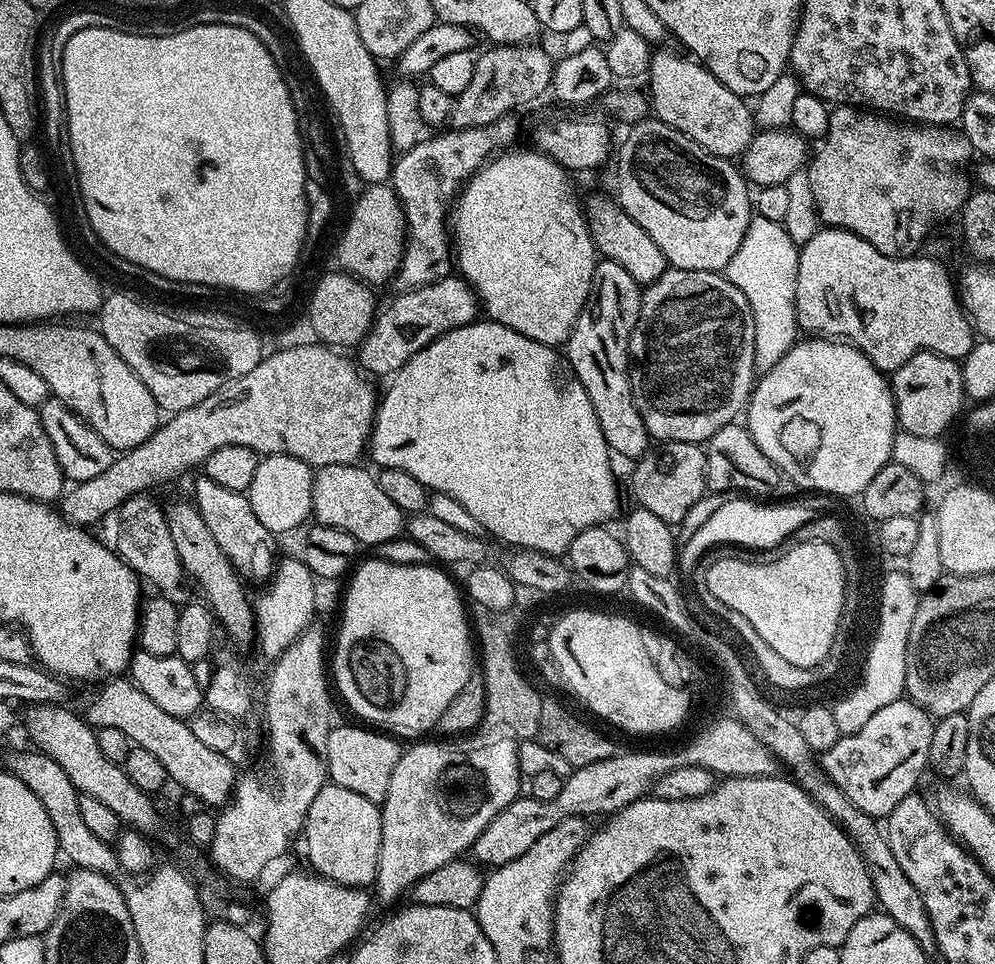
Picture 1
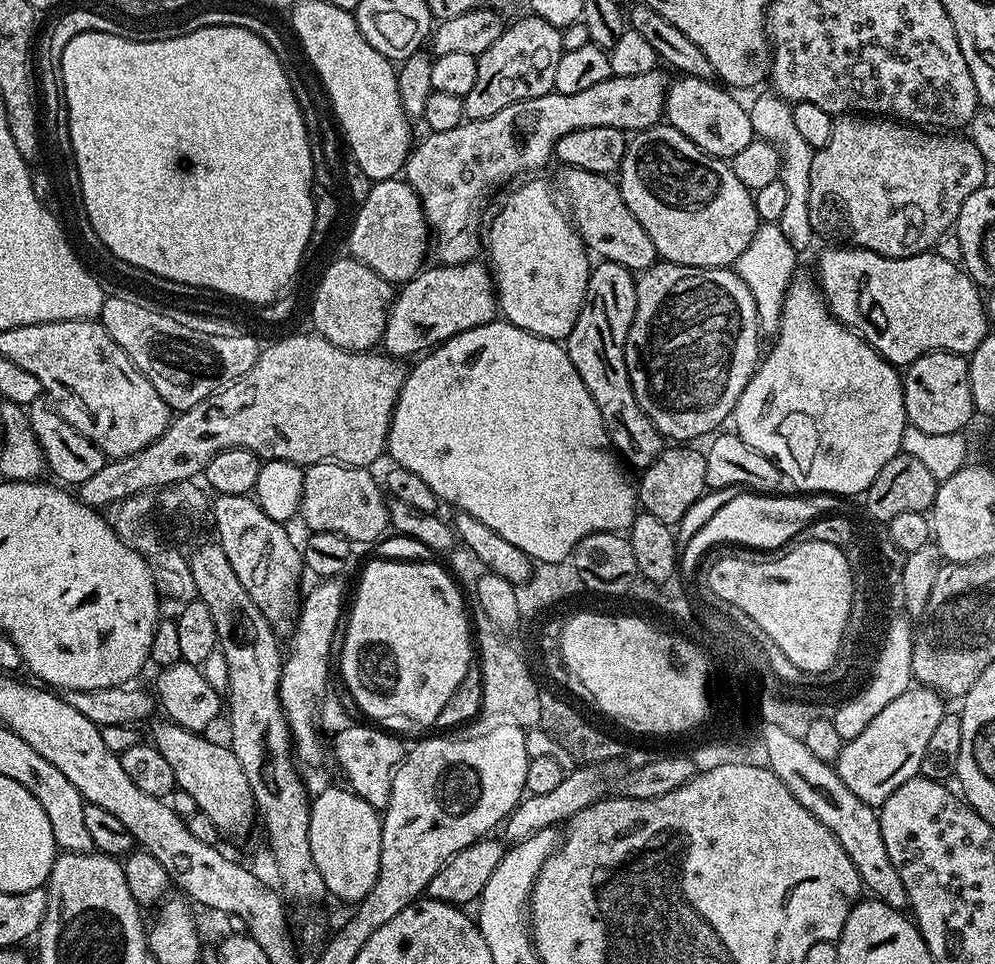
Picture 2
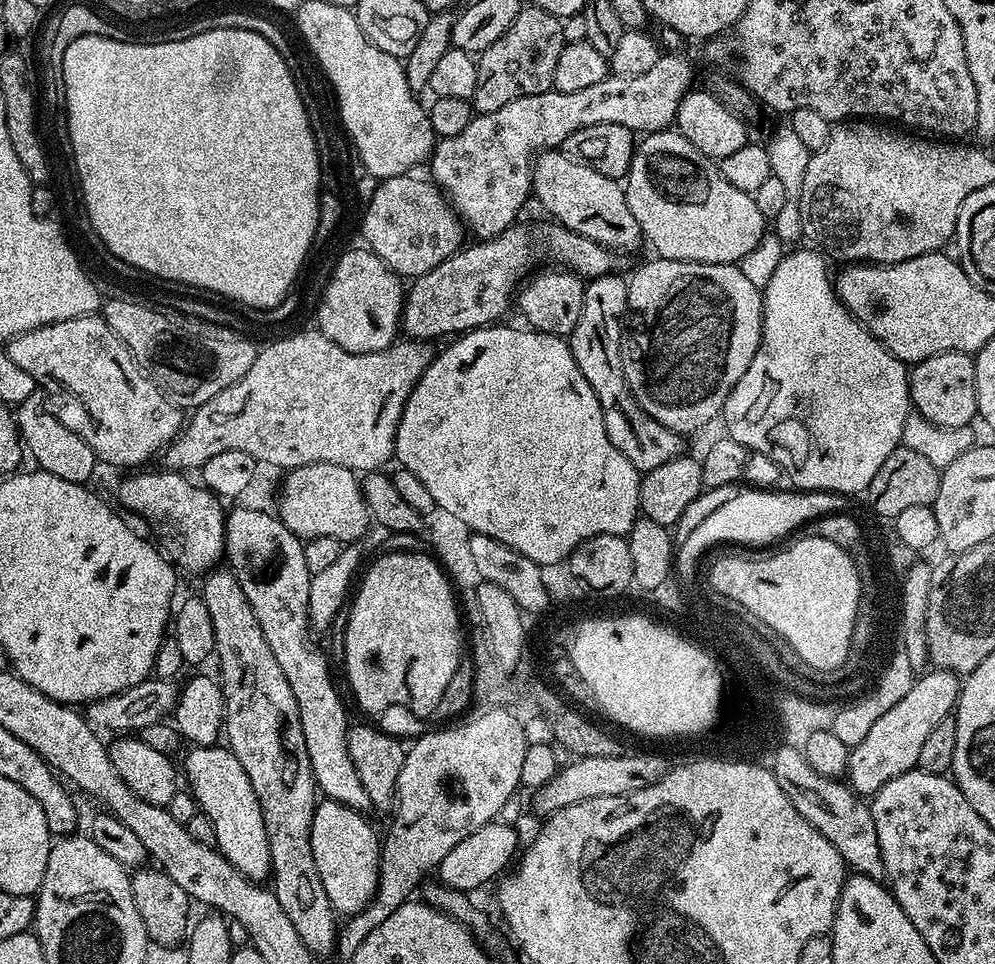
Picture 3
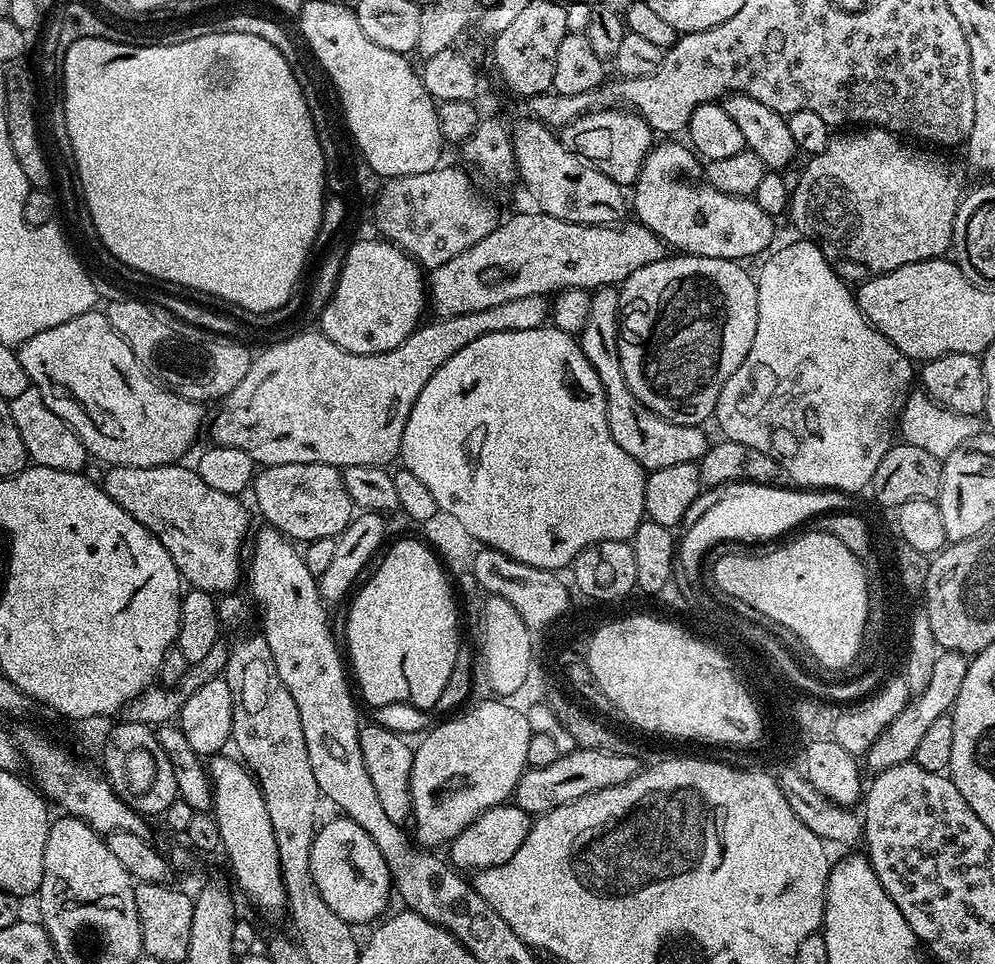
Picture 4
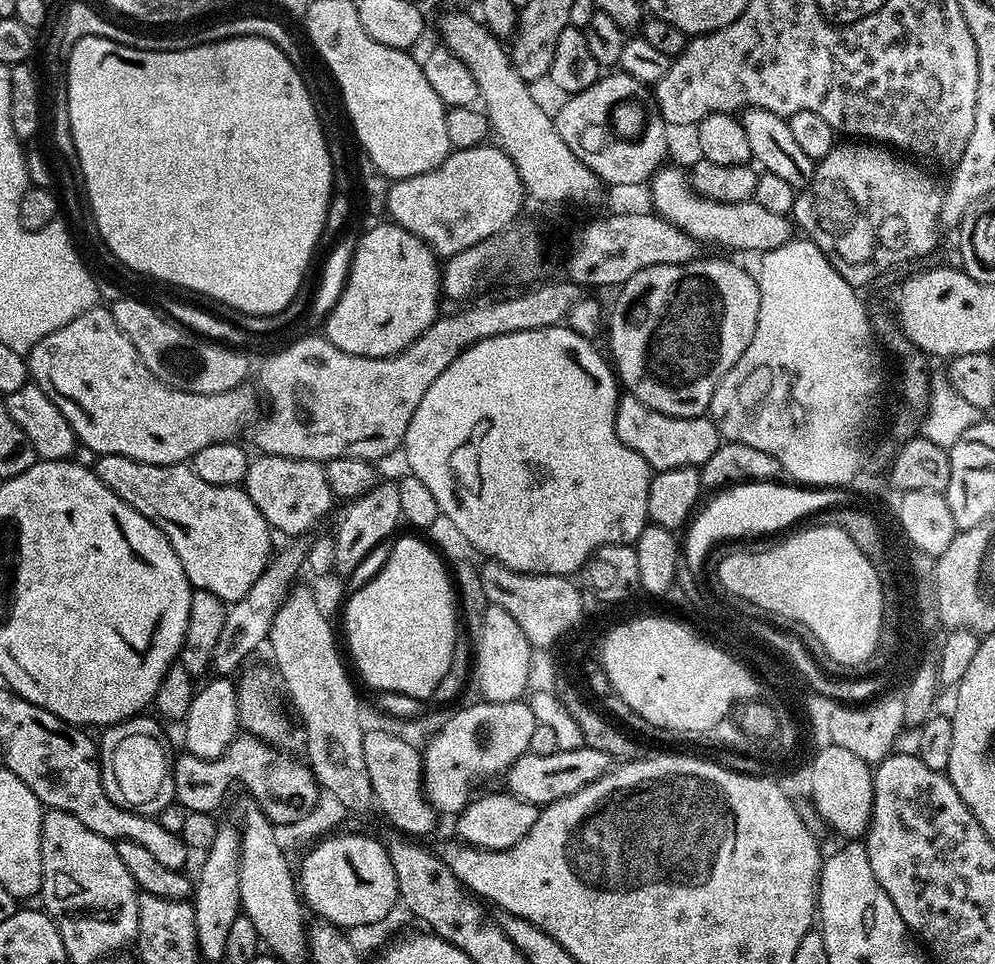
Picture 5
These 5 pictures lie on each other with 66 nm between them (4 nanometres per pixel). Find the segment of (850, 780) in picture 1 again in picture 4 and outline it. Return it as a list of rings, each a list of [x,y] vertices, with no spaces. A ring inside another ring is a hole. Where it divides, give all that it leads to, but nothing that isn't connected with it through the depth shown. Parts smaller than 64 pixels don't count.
[[[941,651],[938,662],[934,662],[934,674],[930,674],[930,682],[926,690],[922,690],[909,704],[904,707],[902,714],[882,730],[878,742],[870,746],[866,761],[872,767],[873,773],[886,770],[890,766],[909,763],[918,750],[918,741],[926,735],[926,729],[938,718],[949,715],[952,706],[958,698],[958,690],[962,690],[962,682],[966,678],[969,657],[962,652]]]

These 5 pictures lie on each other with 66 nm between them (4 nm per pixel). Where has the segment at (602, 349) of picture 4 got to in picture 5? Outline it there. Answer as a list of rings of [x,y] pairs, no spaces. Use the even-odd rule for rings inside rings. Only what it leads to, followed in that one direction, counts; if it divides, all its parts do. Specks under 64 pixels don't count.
[[[627,394],[621,395],[616,407],[616,433],[623,444],[634,450],[634,454],[642,454],[648,467],[656,472],[675,468],[699,468],[722,443],[716,423],[707,415],[694,418],[667,416],[647,408],[641,400]]]

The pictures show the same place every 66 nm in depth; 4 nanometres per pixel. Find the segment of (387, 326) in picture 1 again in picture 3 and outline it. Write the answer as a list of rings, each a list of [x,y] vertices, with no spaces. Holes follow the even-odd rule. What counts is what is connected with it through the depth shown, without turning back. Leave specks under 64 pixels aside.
[[[548,222],[540,233],[520,227],[507,228],[490,240],[469,243],[450,258],[438,262],[434,270],[415,277],[404,298],[403,335],[436,342],[439,336],[452,338],[473,328],[495,325],[499,321],[496,319],[511,304],[513,307],[518,289],[537,267],[535,264],[543,258],[544,252],[556,263],[553,265],[563,266],[581,278],[606,276],[615,269],[612,267],[618,260],[617,253],[590,238],[582,238],[582,234],[574,234],[574,230],[563,228],[561,224]]]

